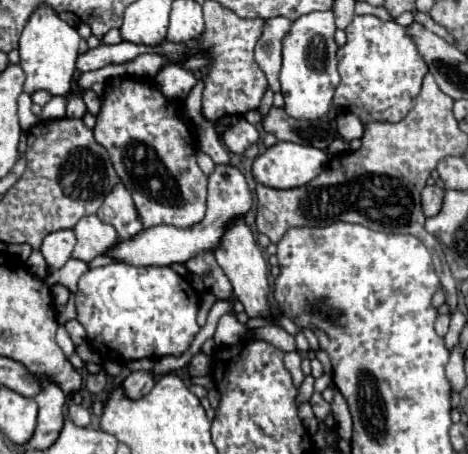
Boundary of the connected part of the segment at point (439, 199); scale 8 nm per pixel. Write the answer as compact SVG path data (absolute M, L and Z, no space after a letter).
M425 186L421 192L421 204L423 204L423 214L425 216L435 216L441 206L443 206L443 194L445 190L439 186Z

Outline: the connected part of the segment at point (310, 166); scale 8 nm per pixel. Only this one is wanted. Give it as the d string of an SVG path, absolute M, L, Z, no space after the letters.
M277 142L275 146L267 148L261 156L257 156L251 172L253 172L255 180L261 182L263 186L277 188L277 190L287 190L287 188L305 186L307 182L311 182L323 170L325 162L327 162L327 156L325 156L323 150L317 150L313 146L293 144L293 142Z

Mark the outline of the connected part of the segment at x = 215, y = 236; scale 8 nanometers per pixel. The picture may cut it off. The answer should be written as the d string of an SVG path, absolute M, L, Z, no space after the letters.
M217 164L215 170L209 174L209 210L201 224L183 230L175 226L153 226L149 230L141 230L133 240L119 242L111 252L107 252L113 258L119 258L133 266L169 266L169 264L183 264L189 258L215 250L219 246L219 240L225 232L225 228L233 222L233 218L247 214L251 208L251 192L245 182L245 176L231 164Z

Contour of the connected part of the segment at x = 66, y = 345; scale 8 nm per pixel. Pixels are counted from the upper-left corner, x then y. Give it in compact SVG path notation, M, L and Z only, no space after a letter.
M59 324L59 330L57 330L57 344L65 352L65 356L71 356L73 350L75 350L75 346L73 346L73 342L71 342L71 338L69 338L69 334L67 334L63 324Z

